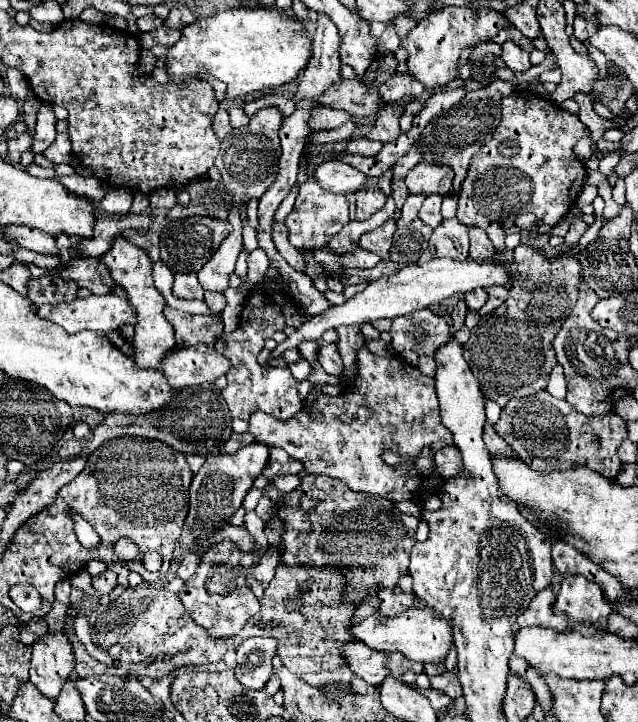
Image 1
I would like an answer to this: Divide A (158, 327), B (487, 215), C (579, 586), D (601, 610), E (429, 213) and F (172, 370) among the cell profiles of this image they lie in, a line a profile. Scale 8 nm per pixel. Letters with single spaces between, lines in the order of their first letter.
A
B
C D
E
F

